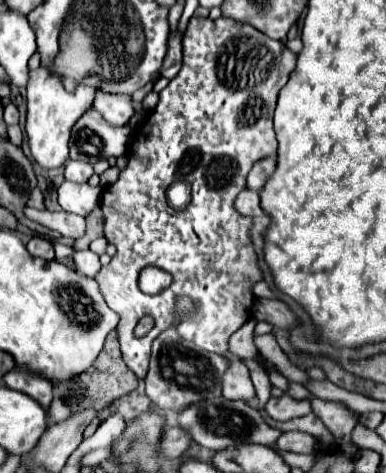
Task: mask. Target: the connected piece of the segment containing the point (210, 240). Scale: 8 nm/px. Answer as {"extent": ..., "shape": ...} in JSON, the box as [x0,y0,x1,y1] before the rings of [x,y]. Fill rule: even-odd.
{"extent":[95,16,297,378],"shape":[[[193,16],[183,36],[181,72],[159,92],[157,106],[147,112],[133,130],[133,142],[127,152],[129,164],[119,174],[117,182],[103,192],[101,200],[105,218],[103,236],[117,248],[117,254],[97,272],[95,280],[107,306],[119,314],[117,334],[123,360],[139,378],[145,378],[149,370],[151,342],[169,326],[179,326],[183,340],[189,340],[207,352],[225,356],[229,336],[251,318],[251,304],[255,300],[251,286],[255,280],[261,280],[261,272],[249,238],[251,218],[239,216],[233,202],[245,188],[245,176],[251,166],[261,158],[275,156],[277,152],[273,110],[277,106],[277,94],[288,81],[296,61],[297,56],[281,42],[267,38],[249,24],[239,24],[225,16],[217,20]],[[173,182],[191,184],[191,202],[187,204],[187,210],[173,210],[167,204],[165,192]],[[147,266],[157,266],[169,272],[173,276],[173,284],[155,296],[141,292],[139,274]],[[177,296],[189,296],[195,304],[195,312],[179,316],[175,312]],[[143,316],[151,316],[155,320],[155,328],[143,338],[135,338],[133,328]]]}

